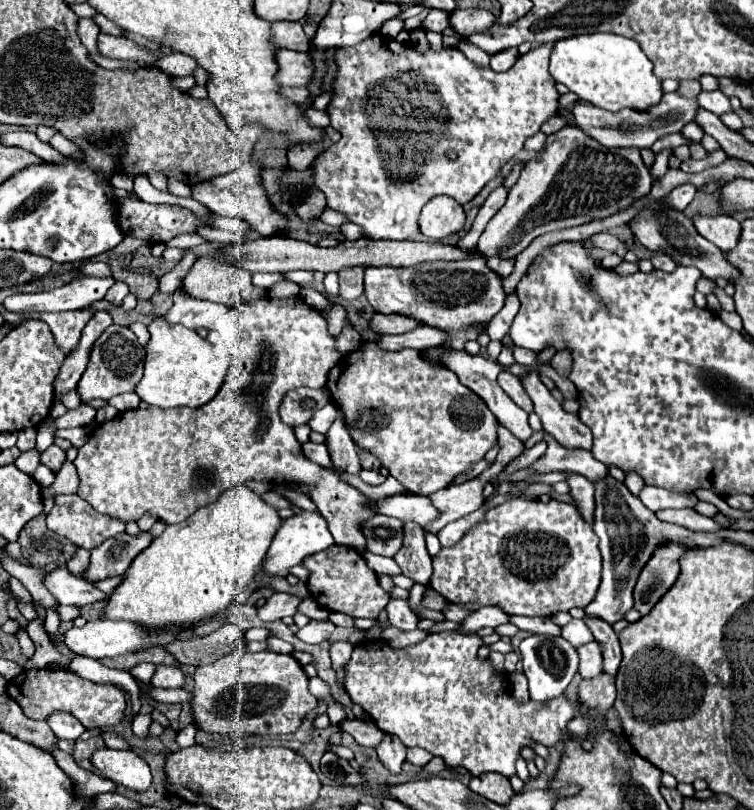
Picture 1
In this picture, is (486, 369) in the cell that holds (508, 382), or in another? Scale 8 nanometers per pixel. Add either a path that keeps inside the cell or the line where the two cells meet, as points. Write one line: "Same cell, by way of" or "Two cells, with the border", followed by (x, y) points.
Two cells, with the border (502, 372), (498, 375), (499, 386), (513, 399), (513, 402), (519, 408), (526, 410), (528, 413)

